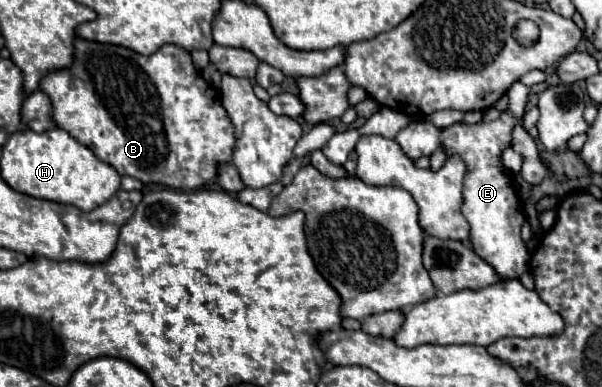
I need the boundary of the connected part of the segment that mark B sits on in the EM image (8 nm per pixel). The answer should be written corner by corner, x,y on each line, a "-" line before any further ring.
77,38
73,66
47,74
39,88
51,98
55,124
91,148
99,160
111,164
121,176
137,178
143,184
197,190
217,180
217,164
233,160
237,142
233,122
219,102
215,88
195,70
191,54
179,46
167,44
151,56
143,56
123,46

